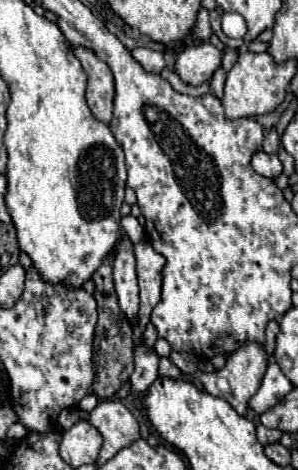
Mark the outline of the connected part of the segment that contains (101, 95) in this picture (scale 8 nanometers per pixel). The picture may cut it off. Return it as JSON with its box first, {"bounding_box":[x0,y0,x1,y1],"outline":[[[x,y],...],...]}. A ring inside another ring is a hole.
{"bounding_box":[72,47,114,123],"outline":[[[72,47],[72,53],[82,63],[82,69],[88,77],[86,101],[92,115],[98,121],[110,123],[112,119],[112,99],[114,99],[114,79],[110,67],[96,57],[94,51],[86,47]]]}

